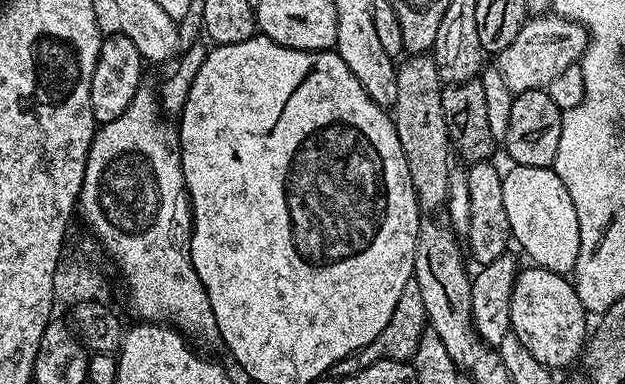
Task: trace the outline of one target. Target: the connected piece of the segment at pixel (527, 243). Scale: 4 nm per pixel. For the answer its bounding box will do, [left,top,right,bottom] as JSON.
[502,164,578,274]

